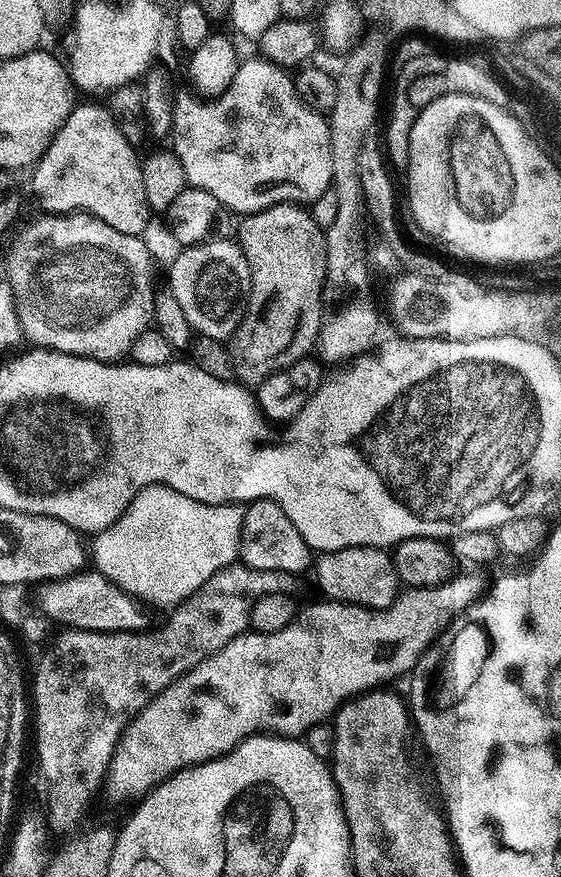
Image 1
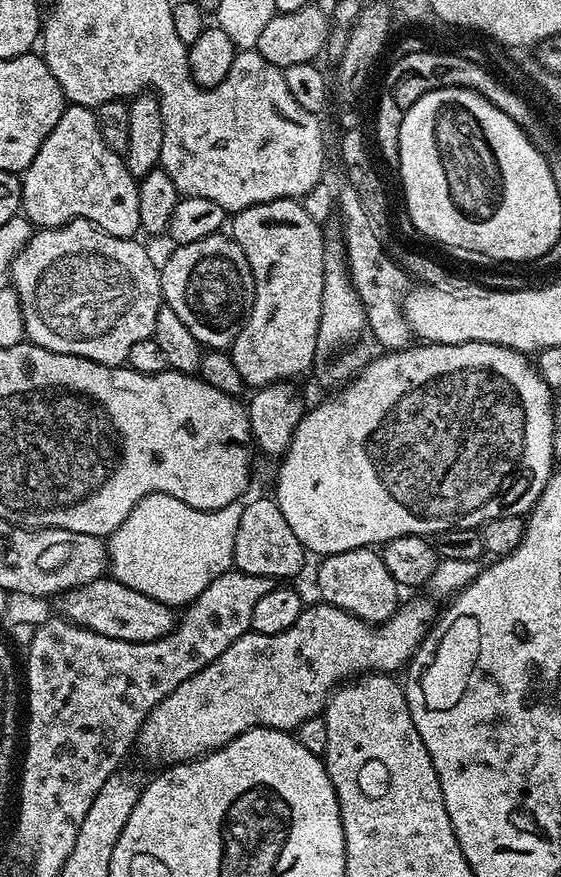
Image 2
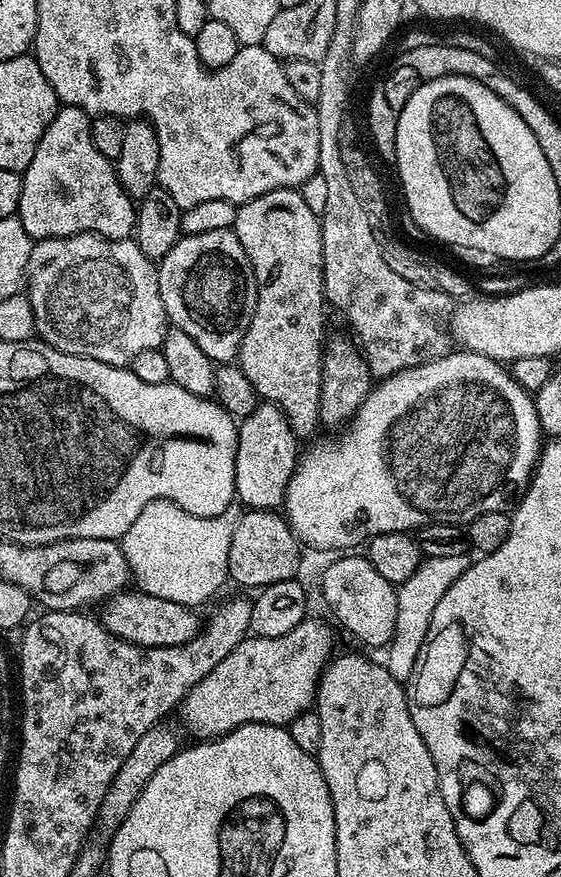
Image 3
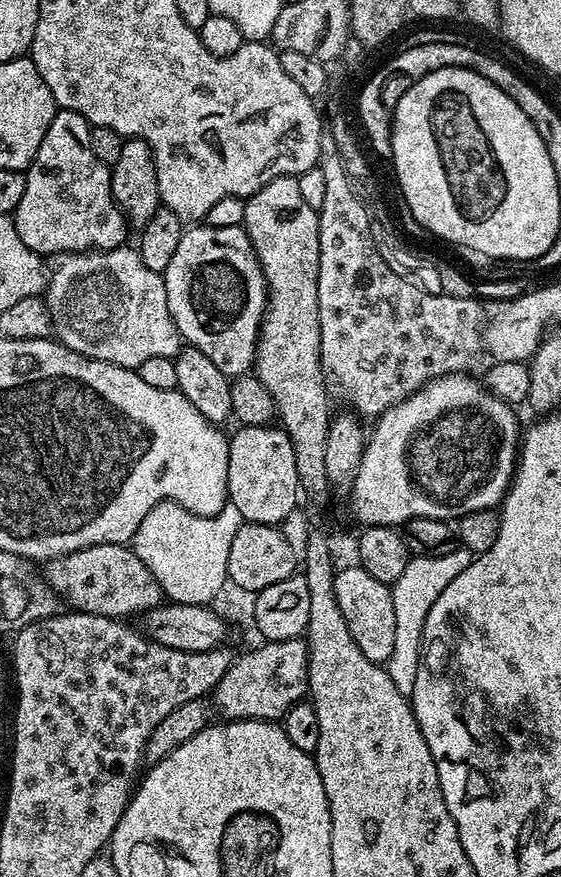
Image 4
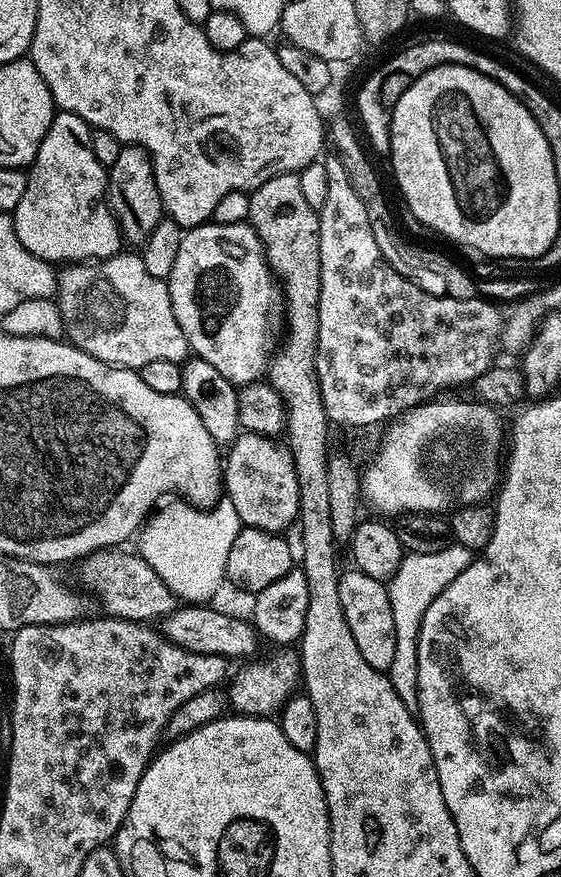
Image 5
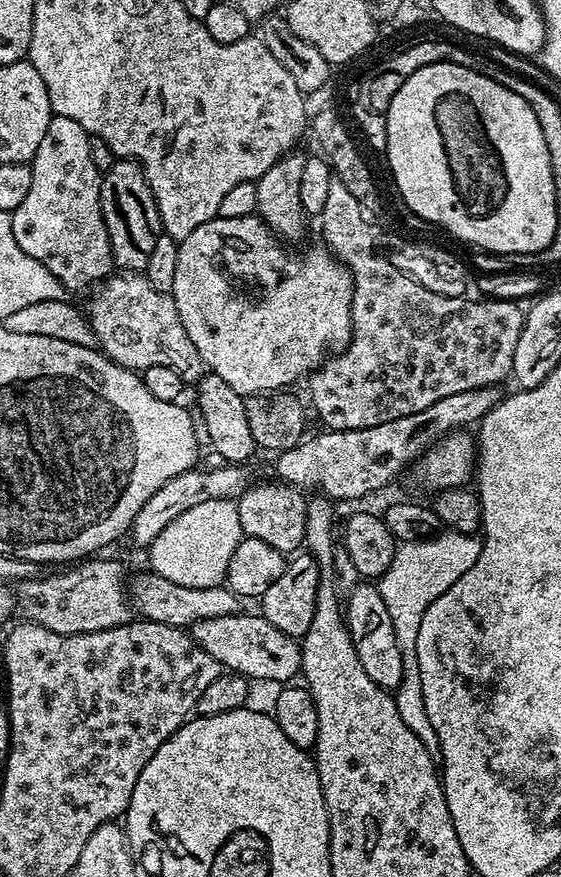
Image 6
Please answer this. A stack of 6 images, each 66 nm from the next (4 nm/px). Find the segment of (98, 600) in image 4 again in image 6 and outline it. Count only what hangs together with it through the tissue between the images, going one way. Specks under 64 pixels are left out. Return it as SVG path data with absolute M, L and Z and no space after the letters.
M145 570L141 576L136 576L133 580L131 577L130 603L143 619L185 630L191 629L193 624L202 622L206 618L238 616L242 612L241 597L234 595L226 586L219 588L178 586L178 582L170 582L151 570Z

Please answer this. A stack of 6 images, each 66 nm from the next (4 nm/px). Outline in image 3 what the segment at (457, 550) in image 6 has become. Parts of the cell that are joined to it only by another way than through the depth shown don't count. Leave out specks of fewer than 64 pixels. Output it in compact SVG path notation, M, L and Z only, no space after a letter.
M459 551L438 558L421 559L418 570L397 587L398 618L392 635L392 643L386 649L386 655L388 655L386 667L389 674L396 680L401 682L411 680L416 663L419 662L425 643L429 639L428 627L432 624L434 606L442 602L446 590L450 590L450 586L454 586L454 582L462 578L462 574L466 574L468 567L474 563L473 557L464 555L463 551Z

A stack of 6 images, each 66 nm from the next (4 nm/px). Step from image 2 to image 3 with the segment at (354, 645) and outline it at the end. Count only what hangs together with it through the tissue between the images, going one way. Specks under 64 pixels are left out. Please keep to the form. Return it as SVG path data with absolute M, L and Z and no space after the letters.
M306 618L290 634L282 634L282 638L266 638L249 635L218 666L214 668L198 684L191 688L186 698L180 703L178 720L186 729L189 737L197 741L216 740L220 736L241 728L244 724L279 724L287 726L294 718L309 711L316 703L316 687L320 684L320 675L334 655L332 636L328 628L320 620Z

